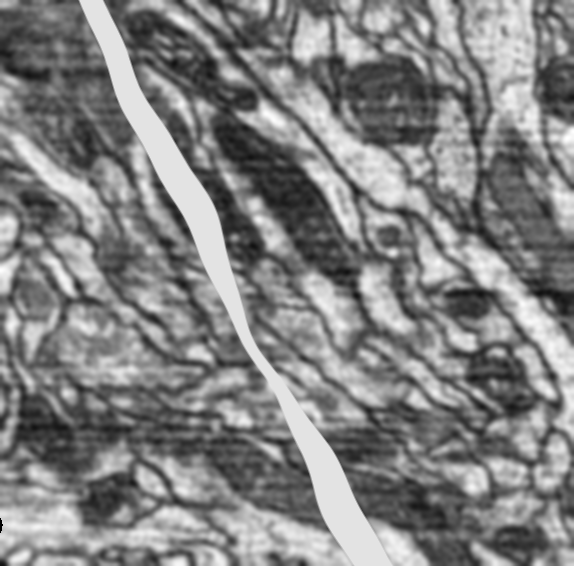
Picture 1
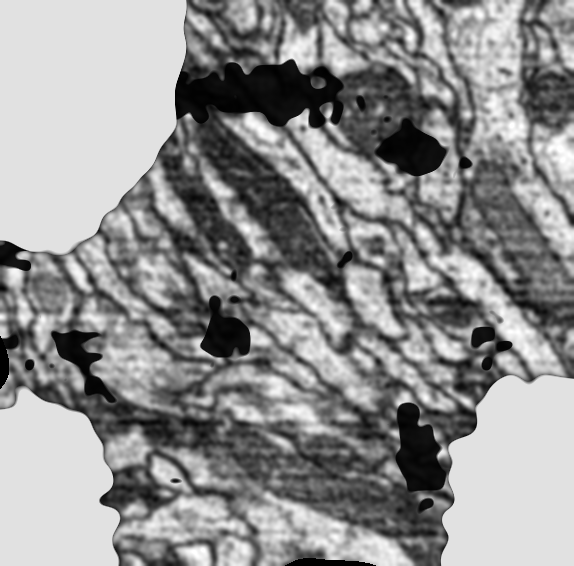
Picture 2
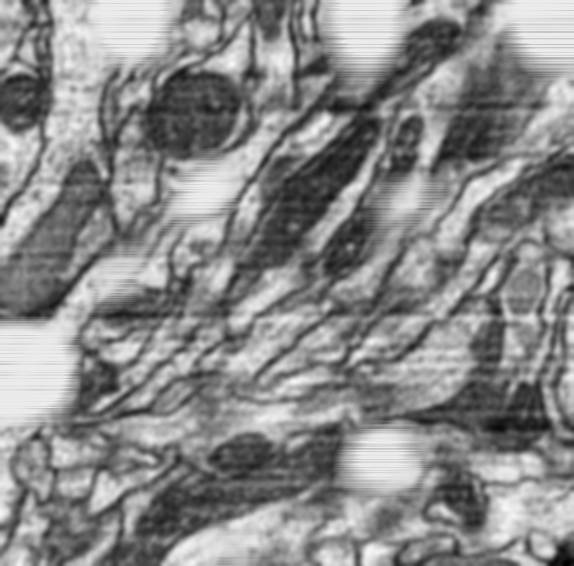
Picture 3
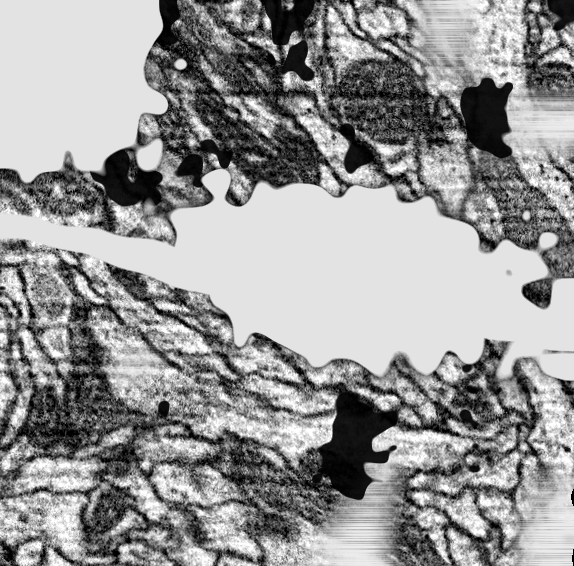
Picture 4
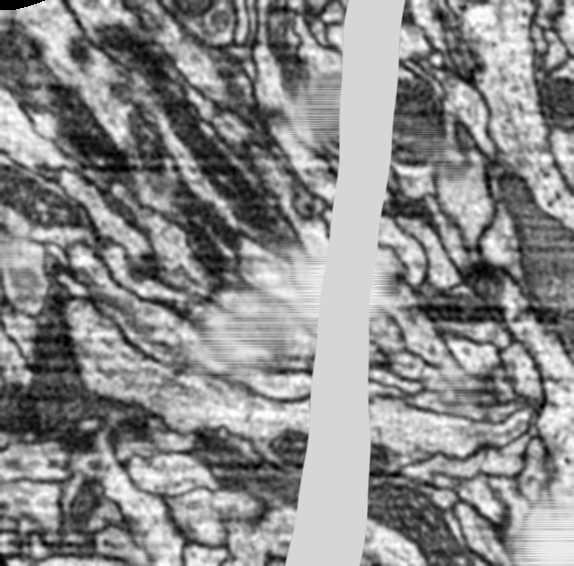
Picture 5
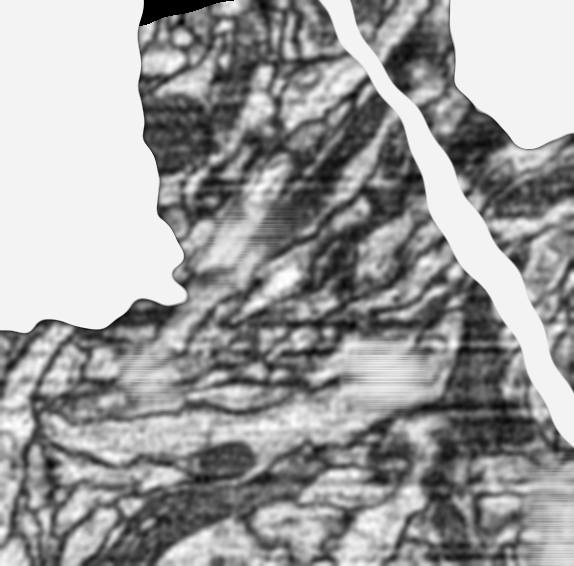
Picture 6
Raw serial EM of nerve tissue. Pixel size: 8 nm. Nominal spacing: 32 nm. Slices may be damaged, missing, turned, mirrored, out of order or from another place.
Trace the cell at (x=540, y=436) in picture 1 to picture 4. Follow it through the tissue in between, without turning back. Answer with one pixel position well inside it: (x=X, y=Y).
(x=503, y=476)

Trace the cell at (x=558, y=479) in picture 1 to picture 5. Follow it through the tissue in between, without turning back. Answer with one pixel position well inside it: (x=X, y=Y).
(x=532, y=478)

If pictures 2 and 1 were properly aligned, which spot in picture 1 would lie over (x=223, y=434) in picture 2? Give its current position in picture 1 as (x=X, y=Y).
(x=210, y=442)

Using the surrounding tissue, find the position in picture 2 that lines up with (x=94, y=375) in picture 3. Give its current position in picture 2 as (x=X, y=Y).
(x=479, y=375)

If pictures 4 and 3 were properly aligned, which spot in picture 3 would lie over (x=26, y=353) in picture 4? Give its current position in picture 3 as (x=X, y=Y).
(x=546, y=350)

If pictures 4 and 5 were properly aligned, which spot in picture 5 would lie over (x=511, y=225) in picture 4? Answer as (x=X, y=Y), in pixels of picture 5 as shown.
(x=528, y=253)

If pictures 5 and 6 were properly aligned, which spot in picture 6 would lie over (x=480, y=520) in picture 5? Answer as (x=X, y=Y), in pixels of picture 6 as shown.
(x=84, y=528)

